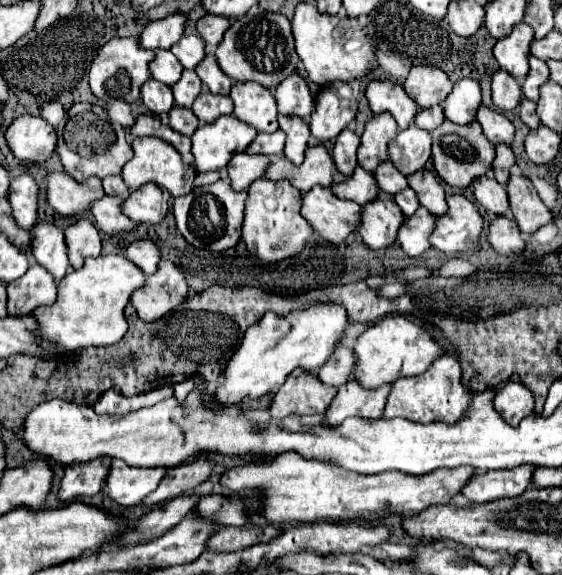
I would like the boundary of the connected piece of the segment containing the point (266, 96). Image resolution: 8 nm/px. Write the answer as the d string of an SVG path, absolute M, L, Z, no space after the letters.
M234 82L232 92L234 116L258 132L276 132L278 130L278 110L276 100L264 86L256 82Z

